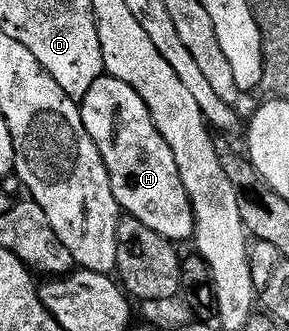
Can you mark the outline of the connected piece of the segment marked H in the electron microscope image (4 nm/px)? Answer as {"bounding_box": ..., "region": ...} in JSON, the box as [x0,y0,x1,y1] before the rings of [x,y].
{"bounding_box":[78,74,195,241],"region":[[[104,74],[95,79],[93,86],[89,86],[89,90],[78,101],[78,106],[81,122],[85,122],[85,130],[89,130],[89,138],[93,138],[105,162],[109,186],[113,186],[113,198],[117,198],[120,209],[126,215],[137,218],[137,222],[145,222],[149,230],[157,230],[157,234],[161,234],[167,240],[190,241],[195,230],[195,215],[185,194],[177,162],[173,162],[173,150],[169,150],[169,142],[165,142],[157,126],[153,126],[153,118],[145,102],[141,102],[141,94],[137,94],[137,90],[129,86],[129,82],[121,82],[121,78]]]}

